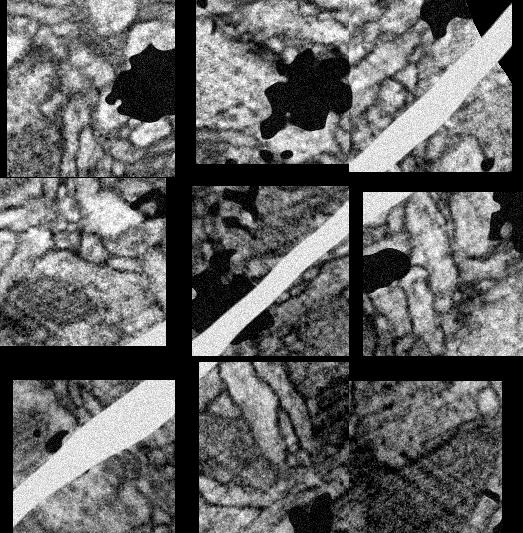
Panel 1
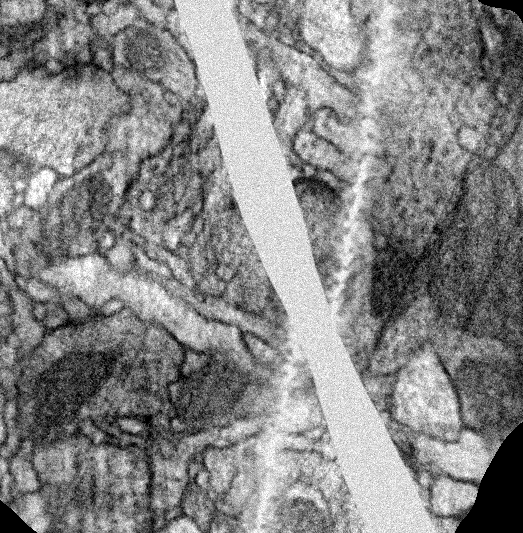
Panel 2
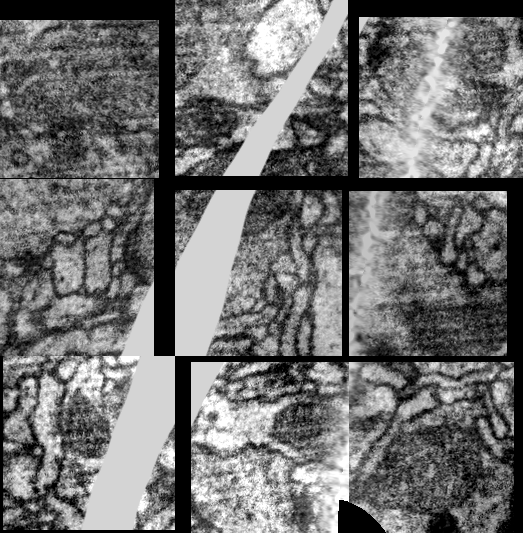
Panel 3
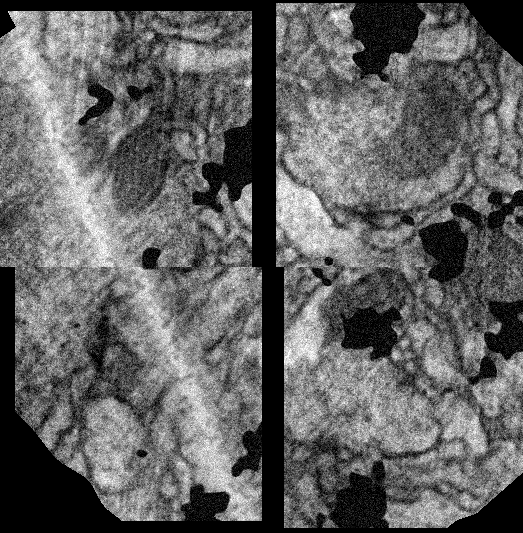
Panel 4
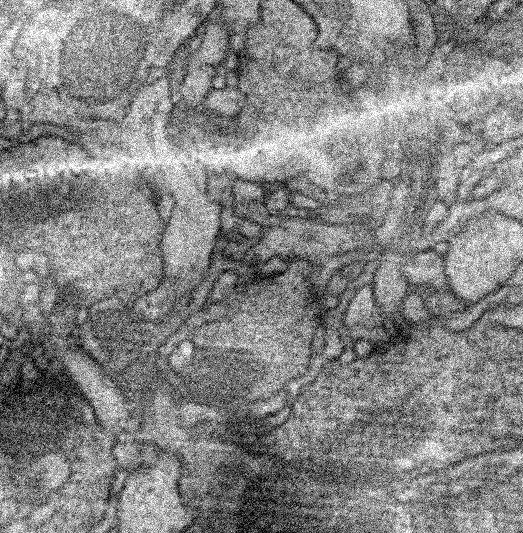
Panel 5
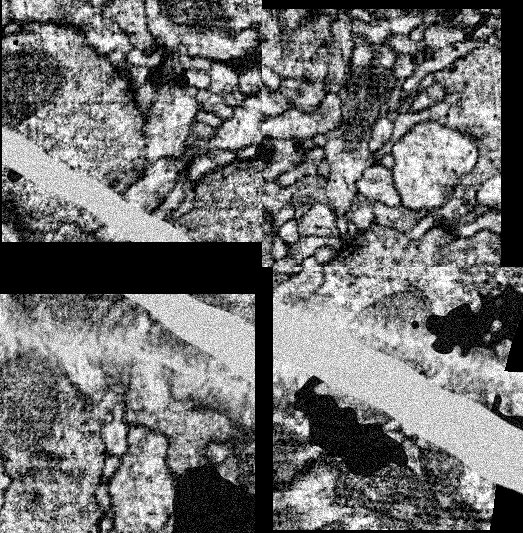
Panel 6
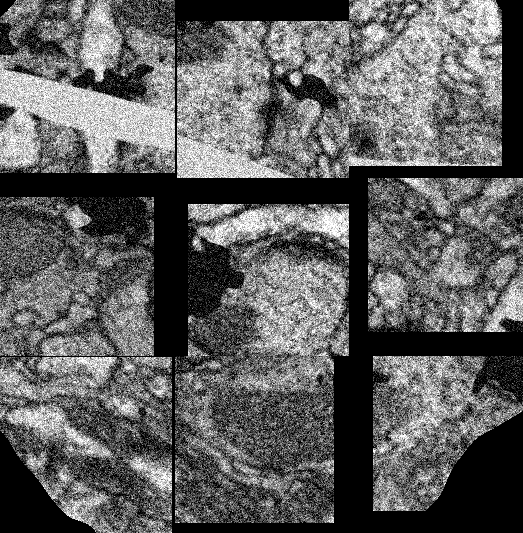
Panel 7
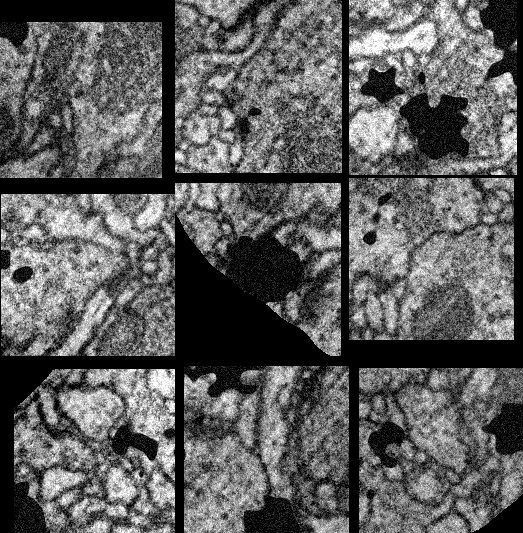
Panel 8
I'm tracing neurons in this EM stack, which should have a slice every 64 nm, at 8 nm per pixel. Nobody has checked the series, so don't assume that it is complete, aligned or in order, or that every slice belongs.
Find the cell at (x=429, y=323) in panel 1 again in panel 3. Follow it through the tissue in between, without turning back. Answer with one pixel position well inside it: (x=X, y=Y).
(x=68, y=273)

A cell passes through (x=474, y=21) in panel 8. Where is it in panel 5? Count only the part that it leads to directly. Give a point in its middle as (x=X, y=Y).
(x=113, y=336)

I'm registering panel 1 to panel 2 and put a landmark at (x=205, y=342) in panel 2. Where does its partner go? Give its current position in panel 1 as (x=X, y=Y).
(x=243, y=394)

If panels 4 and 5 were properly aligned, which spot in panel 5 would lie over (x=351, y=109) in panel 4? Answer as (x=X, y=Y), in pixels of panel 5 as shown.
(x=74, y=262)

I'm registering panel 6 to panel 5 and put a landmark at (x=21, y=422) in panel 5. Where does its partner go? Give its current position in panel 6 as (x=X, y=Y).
(x=9, y=411)

